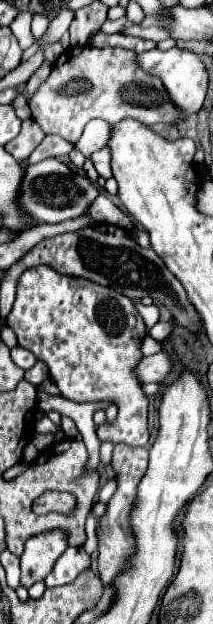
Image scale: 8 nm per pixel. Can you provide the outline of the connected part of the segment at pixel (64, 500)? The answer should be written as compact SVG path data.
M47 491L38 497L33 503L33 511L37 515L47 514L54 511L71 511L75 507L75 497L71 493Z

